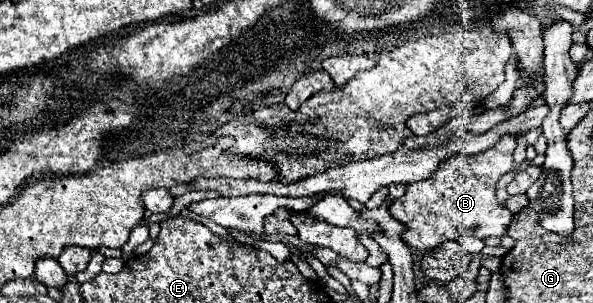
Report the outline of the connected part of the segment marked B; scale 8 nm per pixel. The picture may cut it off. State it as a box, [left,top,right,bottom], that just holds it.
[388,136,516,252]

